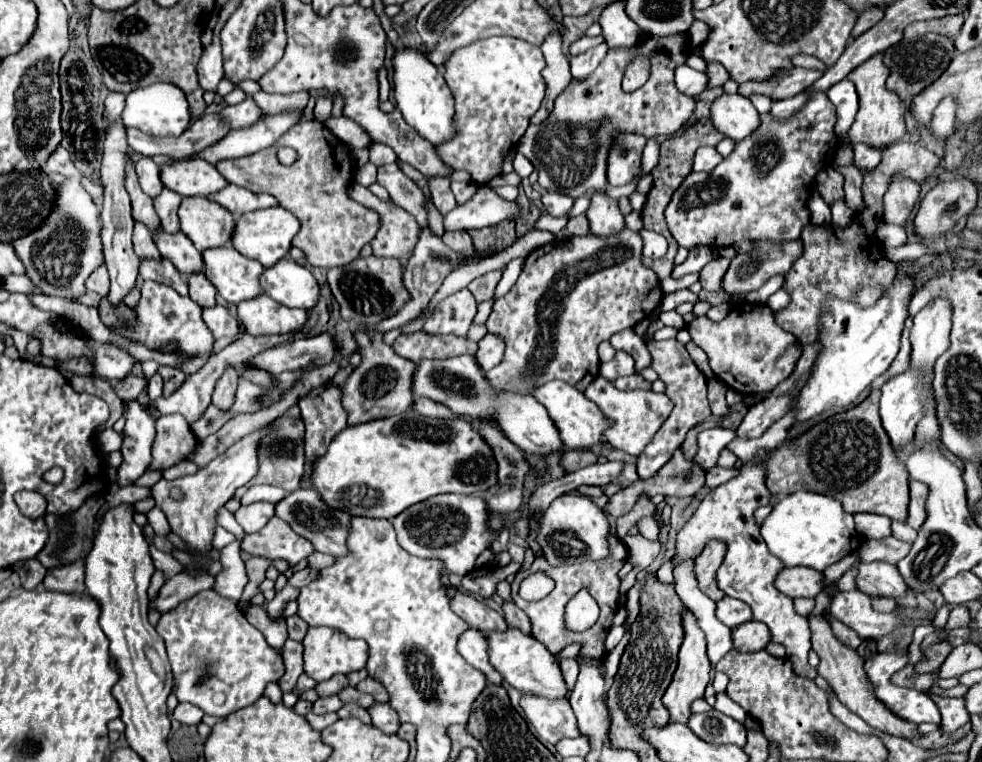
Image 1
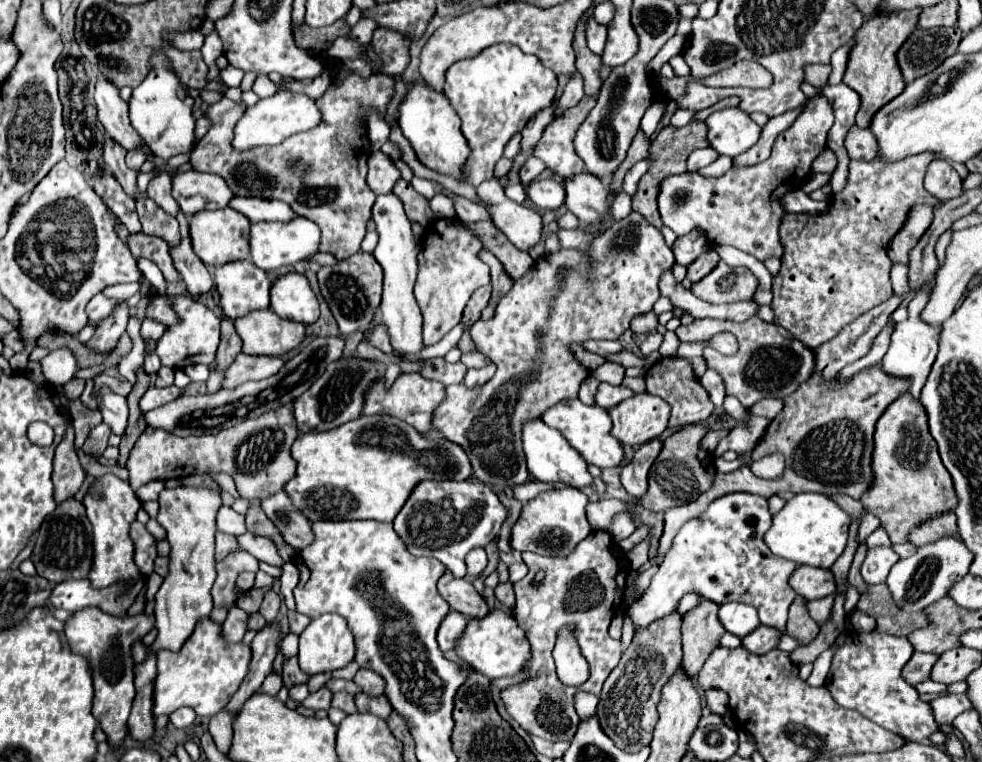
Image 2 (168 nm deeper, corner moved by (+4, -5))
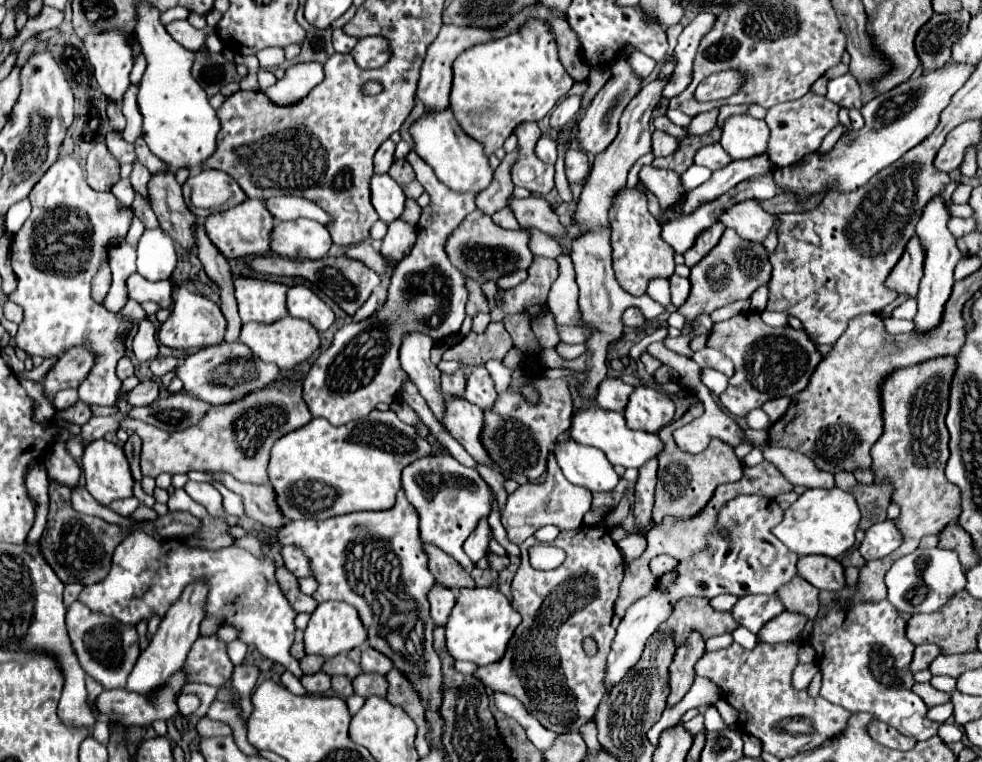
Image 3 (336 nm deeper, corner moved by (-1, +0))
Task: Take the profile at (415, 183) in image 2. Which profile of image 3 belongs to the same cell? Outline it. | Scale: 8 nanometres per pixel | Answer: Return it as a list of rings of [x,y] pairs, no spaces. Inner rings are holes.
[[[416,152],[408,154],[408,162],[416,172],[418,182],[430,194],[430,206],[422,208],[422,216],[416,226],[416,244],[412,252],[396,266],[388,286],[388,300],[378,308],[378,312],[364,322],[350,322],[342,326],[334,334],[328,350],[318,356],[312,370],[304,378],[302,398],[308,404],[308,410],[312,416],[322,416],[336,426],[358,420],[374,410],[376,404],[390,404],[396,398],[404,382],[398,360],[404,332],[418,330],[428,334],[438,344],[456,334],[466,318],[466,276],[450,262],[446,242],[456,226],[460,226],[462,220],[476,210],[476,194],[462,194],[444,186],[436,178],[434,170]]]

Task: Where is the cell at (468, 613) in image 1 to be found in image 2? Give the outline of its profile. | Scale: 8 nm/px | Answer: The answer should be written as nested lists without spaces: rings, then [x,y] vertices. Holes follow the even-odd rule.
[[[445,571],[437,583],[441,597],[465,617],[485,617],[489,605],[477,593],[477,589],[467,579],[455,579],[451,571]]]

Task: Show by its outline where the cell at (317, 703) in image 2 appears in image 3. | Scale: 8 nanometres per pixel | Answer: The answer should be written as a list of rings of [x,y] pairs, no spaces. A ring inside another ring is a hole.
[[[324,672],[314,674],[314,676],[304,676],[300,682],[302,682],[302,686],[304,686],[304,690],[306,690],[308,694],[316,694],[316,696],[328,694],[328,692],[330,692],[330,686],[332,686],[330,676],[324,674]]]

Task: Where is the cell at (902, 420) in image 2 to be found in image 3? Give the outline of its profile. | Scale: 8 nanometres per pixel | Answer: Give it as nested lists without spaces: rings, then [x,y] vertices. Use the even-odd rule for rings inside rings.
[[[934,358],[920,366],[896,370],[882,386],[882,418],[884,434],[872,446],[874,484],[892,486],[892,502],[900,506],[896,528],[904,536],[904,544],[892,554],[876,562],[866,562],[860,570],[856,586],[856,602],[878,602],[886,598],[884,576],[894,560],[918,548],[920,538],[938,534],[946,524],[960,516],[960,488],[948,482],[944,468],[948,462],[948,430],[944,416],[948,410],[948,382],[956,368],[954,358]]]

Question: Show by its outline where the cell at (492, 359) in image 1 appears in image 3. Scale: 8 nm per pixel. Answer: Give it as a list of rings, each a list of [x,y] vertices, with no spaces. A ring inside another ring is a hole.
[[[484,366],[474,368],[472,374],[468,376],[464,398],[468,398],[468,402],[480,406],[482,410],[486,410],[488,406],[492,406],[492,402],[496,400],[494,380],[492,380],[490,372]]]

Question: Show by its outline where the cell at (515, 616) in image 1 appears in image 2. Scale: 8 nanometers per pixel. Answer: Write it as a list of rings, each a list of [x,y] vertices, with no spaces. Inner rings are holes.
[[[511,581],[499,583],[499,585],[495,587],[495,597],[497,597],[501,603],[505,603],[509,609],[513,609],[513,607],[515,607],[515,601],[513,601],[513,583],[511,583]]]

